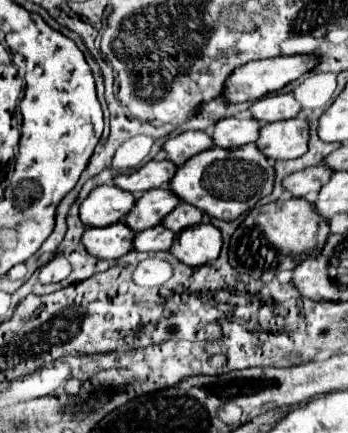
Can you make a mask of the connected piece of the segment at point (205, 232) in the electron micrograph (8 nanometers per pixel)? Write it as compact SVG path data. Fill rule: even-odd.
M208 222L194 224L176 234L172 254L188 266L206 266L220 256L222 232Z

